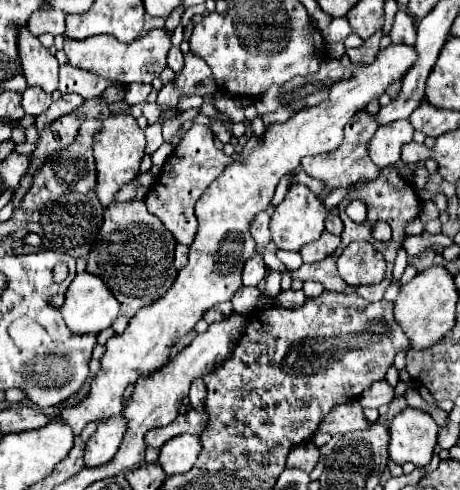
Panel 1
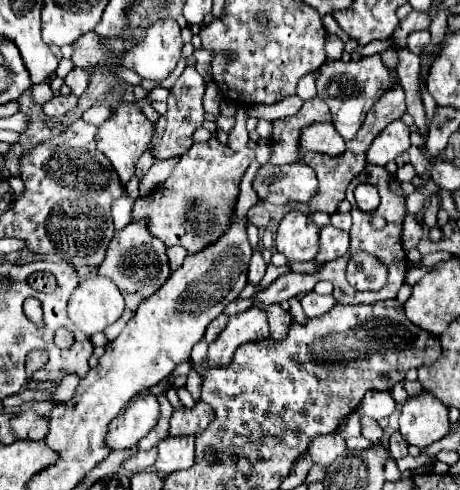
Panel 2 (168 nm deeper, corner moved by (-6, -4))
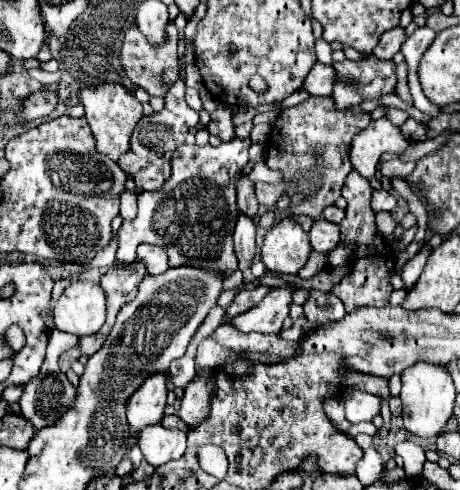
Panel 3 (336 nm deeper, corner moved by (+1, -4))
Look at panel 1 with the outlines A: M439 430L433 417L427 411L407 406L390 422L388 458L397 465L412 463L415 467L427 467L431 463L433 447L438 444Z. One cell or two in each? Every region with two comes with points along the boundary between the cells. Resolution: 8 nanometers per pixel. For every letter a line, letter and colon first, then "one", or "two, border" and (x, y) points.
A: one

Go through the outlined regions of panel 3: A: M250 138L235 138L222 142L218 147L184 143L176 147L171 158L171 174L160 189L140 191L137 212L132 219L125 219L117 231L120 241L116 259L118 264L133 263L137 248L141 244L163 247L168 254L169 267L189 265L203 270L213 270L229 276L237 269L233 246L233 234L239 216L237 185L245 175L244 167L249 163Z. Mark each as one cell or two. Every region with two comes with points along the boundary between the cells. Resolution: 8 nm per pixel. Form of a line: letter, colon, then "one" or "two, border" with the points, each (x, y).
A: one

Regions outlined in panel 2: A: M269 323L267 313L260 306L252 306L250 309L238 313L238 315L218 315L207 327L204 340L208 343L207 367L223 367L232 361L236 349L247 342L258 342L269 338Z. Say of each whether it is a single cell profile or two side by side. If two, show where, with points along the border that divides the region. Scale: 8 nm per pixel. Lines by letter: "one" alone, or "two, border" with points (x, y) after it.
A: two, border (229, 317), (218, 336), (213, 342), (208, 344)

